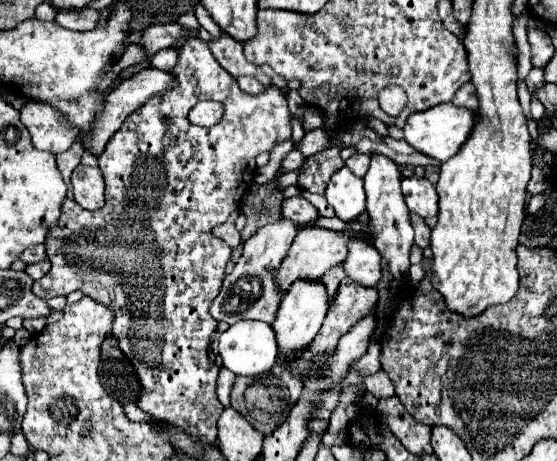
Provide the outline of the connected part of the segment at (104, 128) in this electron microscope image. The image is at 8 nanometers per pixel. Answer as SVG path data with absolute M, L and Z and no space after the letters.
M142 68L138 74L130 76L124 80L124 84L120 84L120 88L116 88L116 92L112 92L112 96L108 96L108 104L104 106L104 116L100 116L100 124L96 124L96 128L92 128L92 140L88 140L88 144L82 144L84 152L92 154L92 156L100 156L104 152L104 146L108 144L108 140L112 138L112 134L122 126L124 118L134 112L136 108L140 108L140 104L144 104L150 96L158 94L158 92L166 92L170 88L174 88L174 76L170 72L162 72L162 70L152 70L152 68Z

